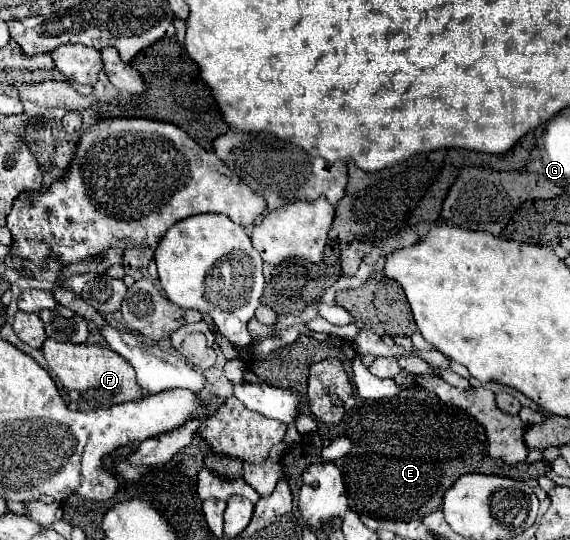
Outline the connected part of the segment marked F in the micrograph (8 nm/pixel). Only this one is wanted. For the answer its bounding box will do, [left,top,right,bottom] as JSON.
[42,339,140,411]

